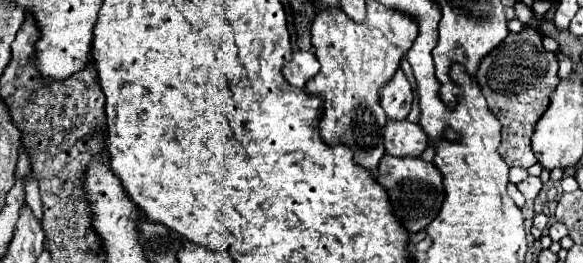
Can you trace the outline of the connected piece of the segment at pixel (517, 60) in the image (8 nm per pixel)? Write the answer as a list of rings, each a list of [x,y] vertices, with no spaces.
[[[526,26],[522,32],[510,32],[486,58],[482,58],[476,80],[488,100],[488,108],[502,122],[500,154],[508,166],[528,168],[536,164],[530,138],[538,118],[550,104],[550,94],[558,86],[558,60],[554,52],[544,50],[542,34]]]

